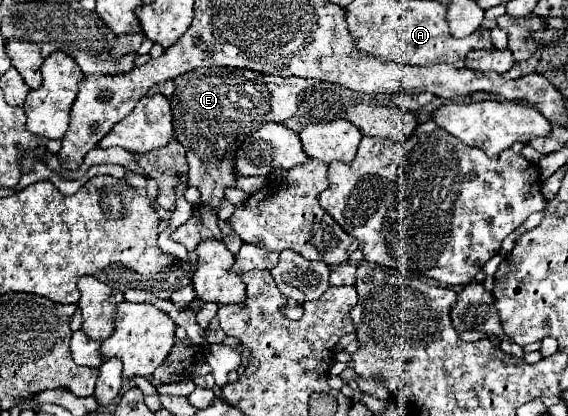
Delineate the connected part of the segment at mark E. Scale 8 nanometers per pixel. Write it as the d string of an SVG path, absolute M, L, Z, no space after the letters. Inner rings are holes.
M231 67L195 69L175 79L175 93L171 97L173 131L175 139L179 139L187 151L189 186L200 191L203 205L220 209L225 189L237 187L235 151L239 143L269 121L283 123L291 119L295 109L299 109L303 93L311 85L311 81L299 77L283 79Z

